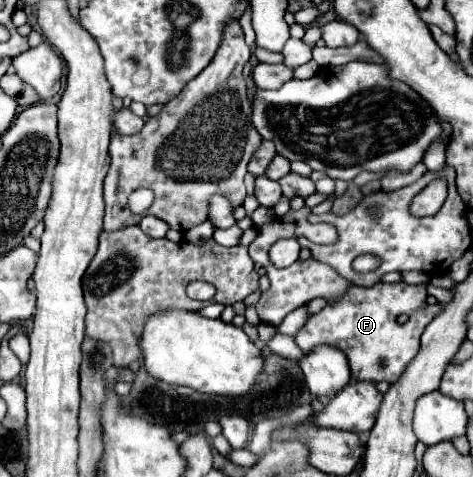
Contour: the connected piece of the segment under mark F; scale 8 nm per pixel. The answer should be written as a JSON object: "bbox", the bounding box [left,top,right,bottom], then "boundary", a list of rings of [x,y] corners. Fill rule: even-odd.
{"bbox":[295,281,441,383],"boundary":[[[403,281],[379,283],[373,287],[351,285],[335,305],[327,305],[309,317],[305,327],[297,333],[295,343],[303,353],[309,353],[315,345],[335,345],[347,355],[353,379],[395,383],[405,373],[409,361],[417,355],[419,337],[427,327],[427,321],[431,321],[441,309],[439,303],[429,305],[425,299],[425,285],[407,285]],[[401,313],[409,315],[405,325],[397,323],[397,315]]]}

